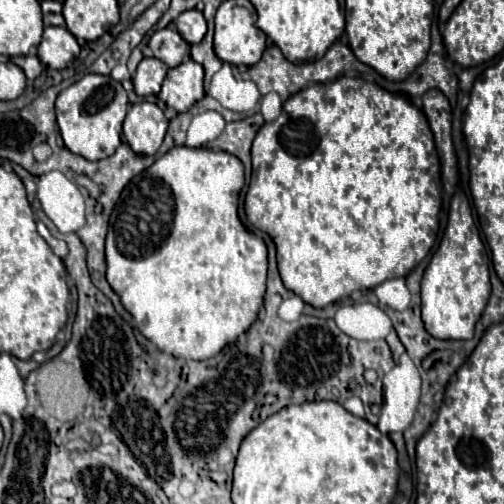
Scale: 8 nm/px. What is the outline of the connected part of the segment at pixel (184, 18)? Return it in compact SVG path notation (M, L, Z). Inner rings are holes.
M186 10L176 18L176 30L188 44L198 44L206 34L206 20L200 10Z

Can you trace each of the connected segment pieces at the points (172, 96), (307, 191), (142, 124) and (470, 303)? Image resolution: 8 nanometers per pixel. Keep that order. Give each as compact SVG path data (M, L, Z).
M186 58L182 66L168 70L158 98L166 106L172 106L176 112L186 112L204 98L202 80L204 68L196 64L192 58Z
M340 76L334 82L326 84L310 84L290 96L284 106L282 114L274 122L266 122L254 142L252 142L252 178L244 198L244 212L248 222L270 234L276 244L276 260L278 270L284 286L300 296L306 304L314 308L324 308L332 302L338 302L344 296L350 296L354 290L372 290L384 280L406 276L434 246L436 234L440 228L438 214L440 214L440 164L434 146L434 136L428 126L426 116L418 110L406 96L390 94L372 82L364 82L362 78Z
M140 102L130 106L122 124L122 134L130 148L140 156L154 156L160 148L168 120L164 112L152 102Z
M458 192L450 202L448 226L444 238L434 252L424 278L422 278L422 322L434 338L442 340L470 340L474 326L488 302L488 254L480 240L478 228L472 218L472 210L464 192Z

